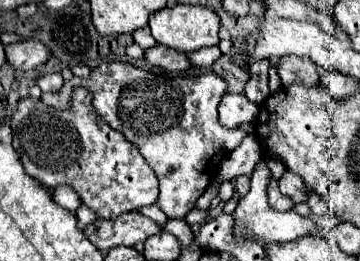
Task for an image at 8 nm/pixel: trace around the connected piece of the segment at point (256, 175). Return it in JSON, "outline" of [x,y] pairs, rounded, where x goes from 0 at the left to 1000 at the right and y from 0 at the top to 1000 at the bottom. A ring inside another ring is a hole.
{"outline":[[[731,613],[714,621],[714,636],[703,651],[703,674],[697,674],[697,728],[675,759],[675,774],[658,782],[658,797],[647,812],[647,835],[653,835],[647,904],[664,912],[664,920],[708,912],[708,920],[725,920],[731,935],[747,935],[747,927],[786,935],[786,927],[808,927],[808,920],[819,920],[831,904],[853,904],[869,881],[881,881],[875,858],[858,835],[842,835],[842,828],[819,820],[814,805],[769,812],[769,805],[758,805],[747,789],[747,774],[742,774],[742,705],[747,705],[747,690],[753,690],[753,651],[742,644],[742,628]]]}

